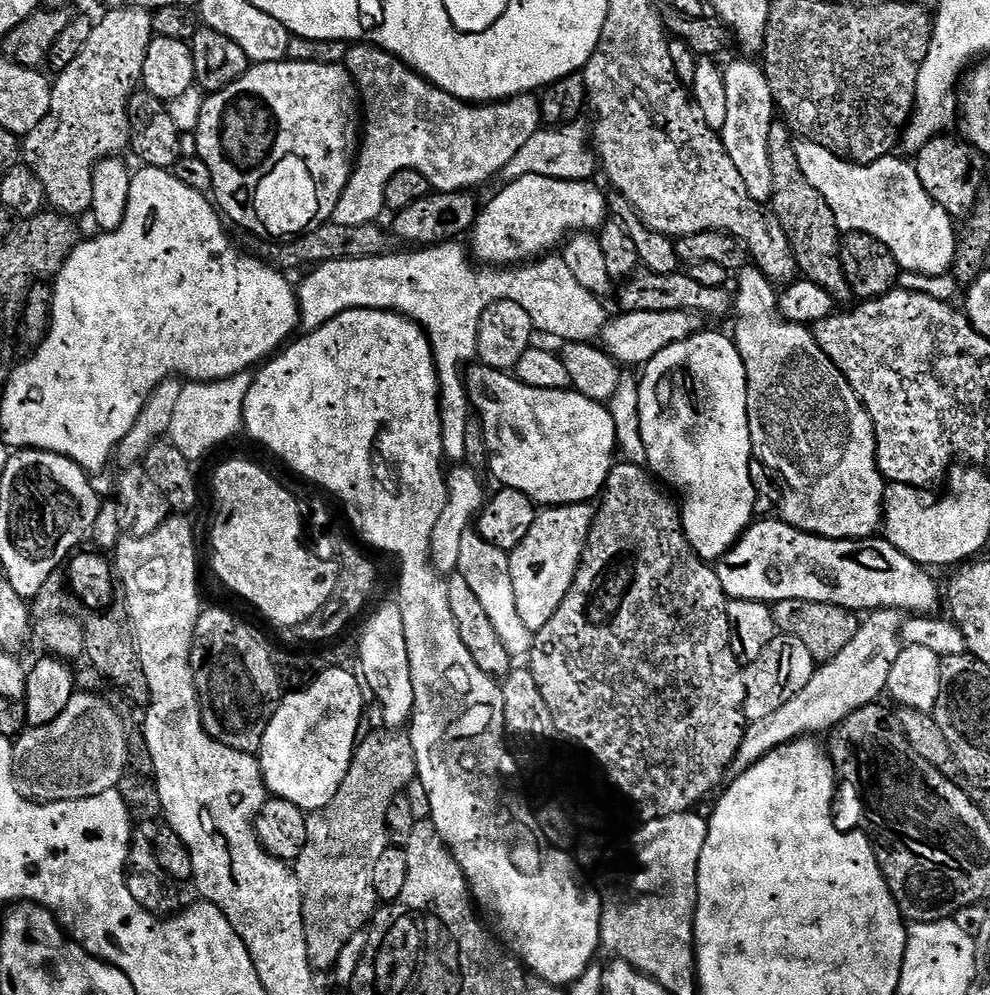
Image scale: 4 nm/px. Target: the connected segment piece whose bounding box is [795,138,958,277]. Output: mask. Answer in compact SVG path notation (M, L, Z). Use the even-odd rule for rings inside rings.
M803 138L797 139L795 145L802 173L833 210L841 233L861 232L878 238L878 242L882 242L891 250L905 272L938 277L951 269L956 252L957 225L953 217L949 216L946 210L942 210L942 206L932 203L930 194L926 194L915 167L909 161L907 164L906 161L899 160L899 155L893 154L883 156L872 164L853 164L851 160L843 160L826 150L826 146L818 146Z

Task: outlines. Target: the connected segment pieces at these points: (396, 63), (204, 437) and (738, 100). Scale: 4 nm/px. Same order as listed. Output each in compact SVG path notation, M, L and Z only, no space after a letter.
M357 43L355 46L349 47L348 56L344 60L344 67L351 74L352 80L356 83L356 91L359 99L362 101L362 143L358 148L358 155L354 161L354 171L352 176L346 182L346 190L342 190L342 198L338 198L338 202L334 205L334 214L331 223L338 226L362 226L363 224L371 224L379 221L380 215L385 215L386 209L384 204L384 188L399 171L414 170L425 176L429 180L431 187L438 192L462 192L465 190L476 190L479 184L487 182L491 176L499 177L503 173L504 168L510 162L510 158L514 158L514 154L518 154L518 150L522 150L522 146L526 146L526 142L530 142L530 138L534 138L536 132L541 131L542 121L540 118L540 101L535 95L516 96L513 100L502 100L498 104L466 104L462 100L458 100L446 94L441 88L435 88L431 82L422 79L419 74L412 68L406 67L397 56L390 55L380 48L373 48L370 44Z
M240 372L225 380L205 380L184 384L174 410L167 439L190 461L199 462L207 452L227 442L231 436L241 435L244 426L246 394L250 394L253 373Z
M739 58L723 69L727 95L727 115L720 131L726 152L733 159L738 174L746 183L750 196L758 203L769 203L772 194L772 166L768 156L768 134L776 120L776 107L768 76L759 63L748 58Z

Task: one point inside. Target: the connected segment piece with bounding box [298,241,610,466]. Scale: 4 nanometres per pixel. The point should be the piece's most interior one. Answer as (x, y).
(437, 288)

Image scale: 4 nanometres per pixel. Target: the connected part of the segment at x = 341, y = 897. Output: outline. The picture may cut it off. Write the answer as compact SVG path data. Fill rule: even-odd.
M379 730L365 735L352 756L352 765L338 786L338 794L324 808L308 816L306 846L294 862L294 871L302 890L302 915L306 930L308 961L313 969L332 968L340 960L344 947L369 927L376 914L378 901L374 890L374 865L382 850L390 847L388 811L395 796L407 789L411 780L417 779L416 755L411 735L400 730Z

